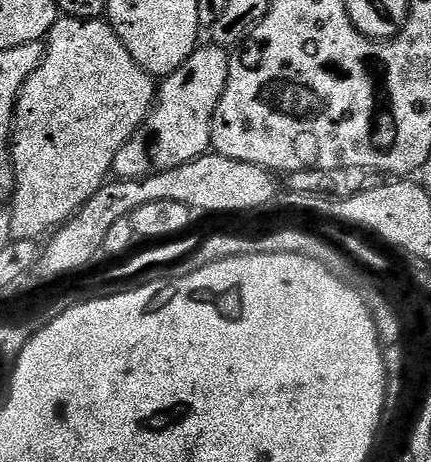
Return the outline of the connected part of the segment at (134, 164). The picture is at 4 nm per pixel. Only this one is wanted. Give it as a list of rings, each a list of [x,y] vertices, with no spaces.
[[[215,44],[201,45],[173,74],[167,75],[159,83],[156,100],[152,103],[152,110],[147,120],[137,130],[136,135],[114,156],[112,174],[116,178],[145,178],[148,174],[166,172],[170,168],[178,168],[178,164],[186,164],[195,158],[212,150],[212,121],[214,112],[218,108],[218,100],[226,88],[228,79],[229,51],[223,46]]]

